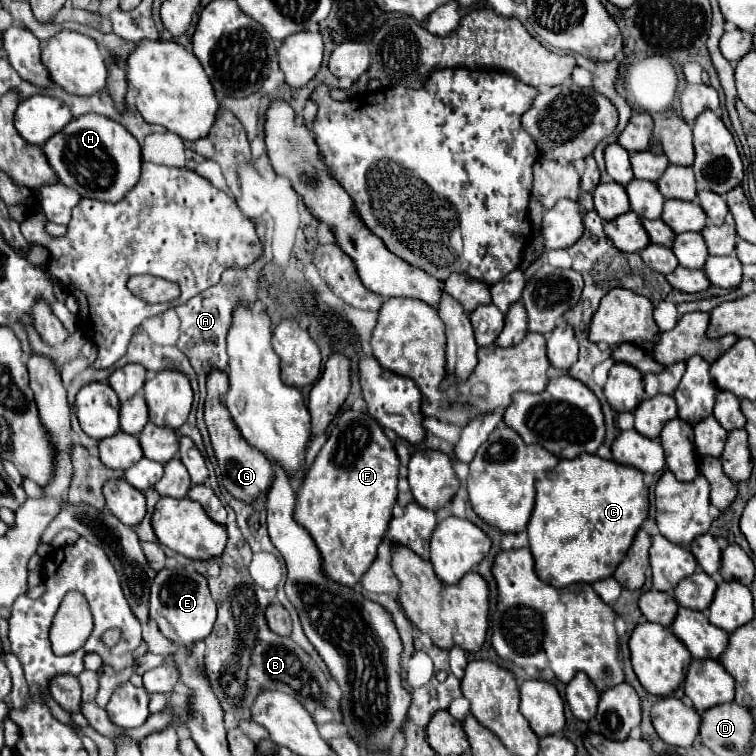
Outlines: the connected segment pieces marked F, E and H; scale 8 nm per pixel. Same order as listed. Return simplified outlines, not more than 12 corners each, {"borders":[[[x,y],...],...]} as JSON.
{"borders":[[[368,413],[336,419],[296,493],[324,577],[354,587],[398,465]],[[184,567],[156,573],[150,617],[174,643],[206,639],[216,603]],[[104,115],[72,119],[42,147],[60,181],[118,203],[140,145]]]}

